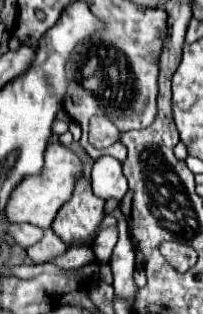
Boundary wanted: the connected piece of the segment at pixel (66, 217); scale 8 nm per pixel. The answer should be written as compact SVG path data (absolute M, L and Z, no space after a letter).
M86 177L78 179L70 201L66 203L66 207L62 207L62 211L58 211L52 223L52 231L68 247L76 243L88 243L88 239L96 235L96 229L104 219L104 203L104 199L92 193L90 181Z

